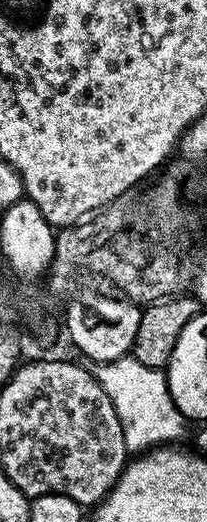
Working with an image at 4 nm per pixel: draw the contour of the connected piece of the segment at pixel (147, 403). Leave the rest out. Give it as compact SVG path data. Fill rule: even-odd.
M127 357L115 363L101 364L100 382L122 422L127 452L145 453L173 444L173 439L180 438L182 430L188 427L187 420L183 419L180 409L176 409L172 401L165 370L140 365L140 361Z

